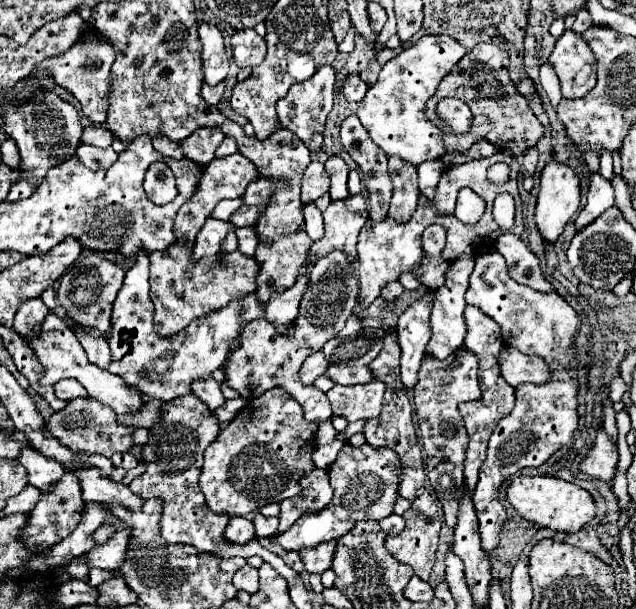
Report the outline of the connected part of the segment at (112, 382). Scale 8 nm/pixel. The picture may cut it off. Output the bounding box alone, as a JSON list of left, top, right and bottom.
[23,313,145,415]

